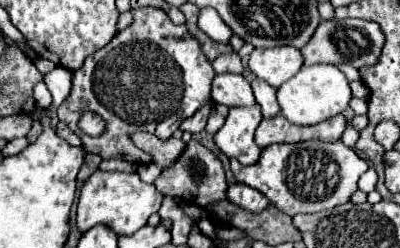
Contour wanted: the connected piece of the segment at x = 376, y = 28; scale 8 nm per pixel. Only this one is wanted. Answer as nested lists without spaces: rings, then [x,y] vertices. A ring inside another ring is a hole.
[[[330,19],[320,21],[316,33],[308,41],[308,45],[302,49],[304,65],[316,65],[316,63],[330,63],[330,65],[342,65],[350,63],[356,69],[372,67],[380,59],[382,47],[384,47],[384,33],[378,23],[364,21],[364,19]]]

